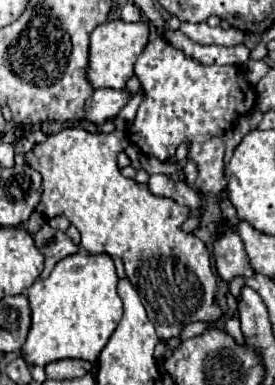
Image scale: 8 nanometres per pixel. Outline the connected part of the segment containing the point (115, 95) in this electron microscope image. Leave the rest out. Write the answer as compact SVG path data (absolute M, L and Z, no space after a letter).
M94 90L94 94L86 100L86 120L94 124L104 124L112 120L130 100L126 90Z

